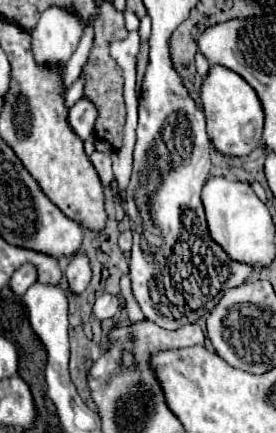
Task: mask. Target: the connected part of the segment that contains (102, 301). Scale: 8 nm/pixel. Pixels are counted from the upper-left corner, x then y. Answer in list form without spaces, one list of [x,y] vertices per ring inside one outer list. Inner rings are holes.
[[[103,294],[103,296],[97,298],[95,304],[93,304],[93,314],[95,314],[95,318],[99,318],[99,320],[113,318],[113,316],[117,316],[117,312],[119,312],[119,300],[117,300],[117,296]]]

